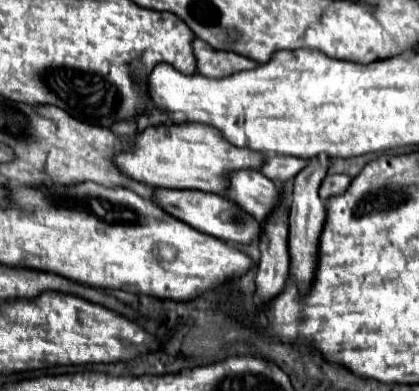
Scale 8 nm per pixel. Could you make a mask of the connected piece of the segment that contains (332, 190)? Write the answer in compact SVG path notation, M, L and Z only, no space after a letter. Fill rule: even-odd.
M329 174L329 176L325 176L325 180L323 180L321 188L319 188L321 200L327 200L331 196L337 196L337 194L345 192L349 182L351 182L351 178L347 174Z

